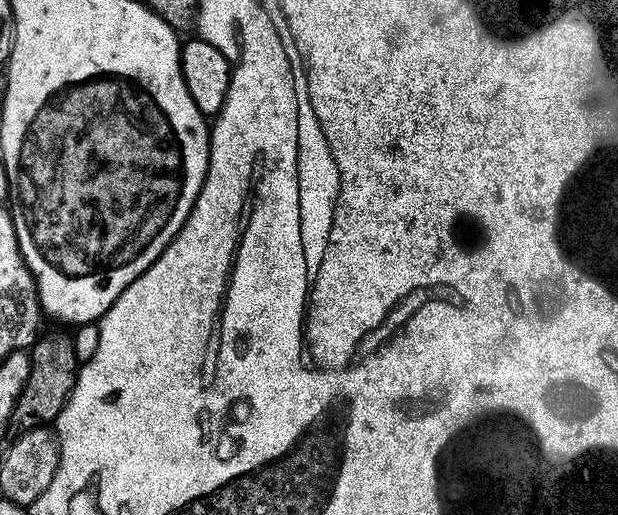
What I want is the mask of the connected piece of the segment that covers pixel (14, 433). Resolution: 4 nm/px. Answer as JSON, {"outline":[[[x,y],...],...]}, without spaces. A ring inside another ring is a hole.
{"outline":[[[45,331],[30,349],[30,374],[8,419],[6,432],[7,435],[10,434],[9,437],[15,438],[26,434],[26,430],[55,425],[62,406],[66,406],[76,385],[78,361],[71,335],[67,331],[47,332]]]}

